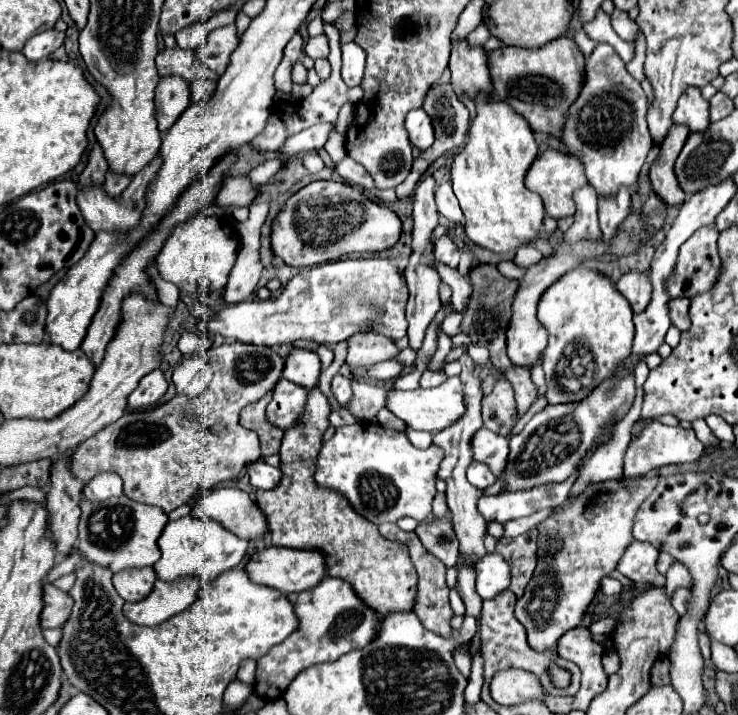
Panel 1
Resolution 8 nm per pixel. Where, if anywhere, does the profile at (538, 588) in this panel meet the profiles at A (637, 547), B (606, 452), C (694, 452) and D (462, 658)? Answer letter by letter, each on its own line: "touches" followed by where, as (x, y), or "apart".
A: touches (623, 554)
B: touches (584, 490)
C: touches (639, 476)
D: apart

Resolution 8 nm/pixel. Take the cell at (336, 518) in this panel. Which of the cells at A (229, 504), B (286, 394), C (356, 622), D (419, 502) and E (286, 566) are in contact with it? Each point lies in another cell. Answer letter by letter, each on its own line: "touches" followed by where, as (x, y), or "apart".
A: touches (265, 517)
B: touches (302, 414)
C: touches (356, 594)
D: touches (337, 492)
E: touches (305, 548)

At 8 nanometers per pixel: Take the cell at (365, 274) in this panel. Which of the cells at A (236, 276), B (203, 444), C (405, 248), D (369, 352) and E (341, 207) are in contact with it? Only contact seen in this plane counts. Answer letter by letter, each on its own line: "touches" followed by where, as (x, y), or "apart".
A: touches (239, 302)
B: touches (252, 344)
C: touches (391, 260)
D: touches (379, 333)
E: touches (320, 264)

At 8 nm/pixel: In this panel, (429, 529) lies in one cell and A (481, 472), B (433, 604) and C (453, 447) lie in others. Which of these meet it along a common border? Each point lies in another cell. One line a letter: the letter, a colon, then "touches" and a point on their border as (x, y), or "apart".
A: apart
B: touches (428, 550)
C: touches (455, 537)

